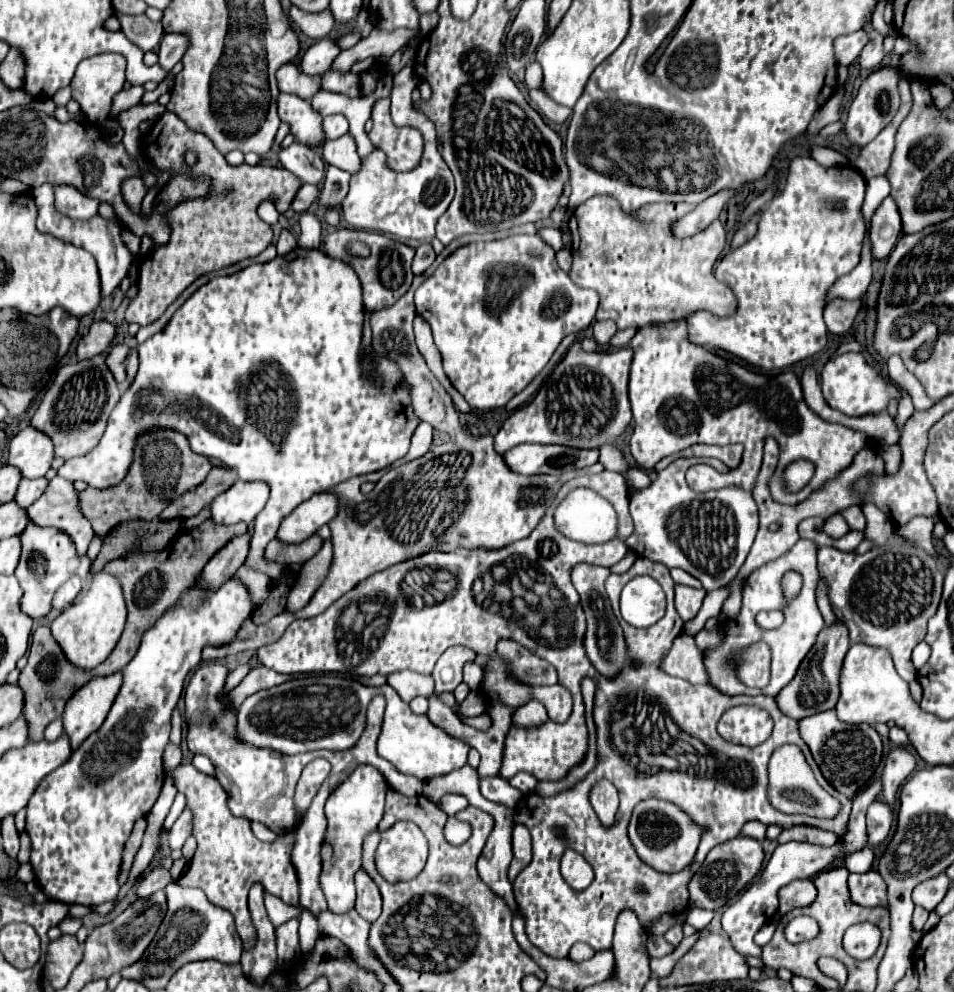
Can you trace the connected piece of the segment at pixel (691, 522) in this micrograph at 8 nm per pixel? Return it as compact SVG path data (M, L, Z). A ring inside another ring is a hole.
M690 457L676 459L658 473L652 485L636 489L630 497L630 515L634 519L634 533L626 539L628 549L668 569L680 567L702 581L706 591L726 587L746 561L758 531L758 509L752 495L736 485L696 493L686 483L686 469L704 463L718 473L730 469L718 459Z

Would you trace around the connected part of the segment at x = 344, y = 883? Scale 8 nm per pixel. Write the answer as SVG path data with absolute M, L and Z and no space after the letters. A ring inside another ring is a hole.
M360 765L326 801L326 839L322 843L322 871L320 871L320 887L328 901L328 909L332 913L348 913L354 909L356 887L354 875L360 869L362 857L362 841L368 833L378 829L378 823L384 815L384 797L388 783L384 777L372 769L370 765Z

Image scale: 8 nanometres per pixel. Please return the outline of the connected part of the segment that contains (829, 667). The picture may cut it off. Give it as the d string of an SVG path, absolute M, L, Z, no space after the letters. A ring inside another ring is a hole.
M838 621L832 627L824 627L822 633L818 635L816 645L808 653L808 657L802 661L792 683L786 685L780 691L780 695L776 697L780 709L796 721L810 717L812 713L822 713L822 711L834 709L834 705L838 703L838 677L840 677L842 661L846 657L848 647L850 647L850 639L848 639L848 629L844 623Z

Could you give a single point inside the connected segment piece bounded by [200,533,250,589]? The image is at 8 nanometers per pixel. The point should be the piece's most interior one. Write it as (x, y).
(224, 564)

